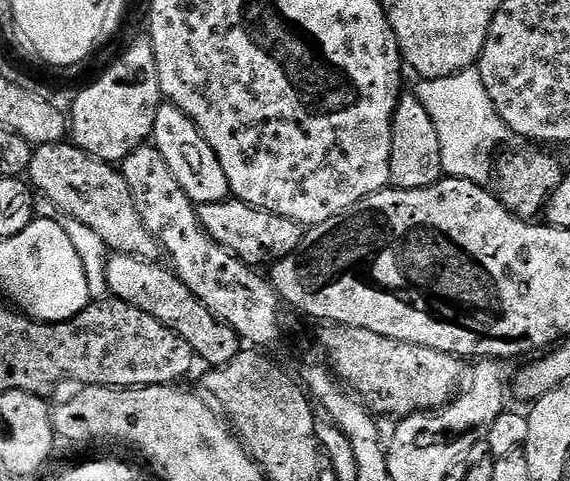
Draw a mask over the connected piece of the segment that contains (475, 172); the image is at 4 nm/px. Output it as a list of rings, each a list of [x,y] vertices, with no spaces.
[[[478,67],[462,68],[451,76],[442,76],[432,80],[420,79],[419,85],[413,88],[413,94],[425,106],[429,118],[433,118],[433,126],[437,126],[437,138],[441,138],[441,166],[448,177],[457,180],[468,180],[474,184],[490,185],[493,180],[493,156],[489,153],[498,144],[509,138],[507,123],[497,114],[493,106],[493,98],[489,98],[489,90],[485,90],[485,82],[481,82]]]

